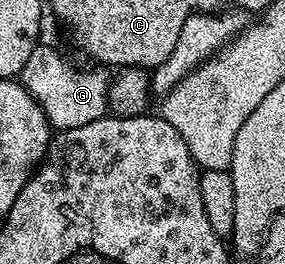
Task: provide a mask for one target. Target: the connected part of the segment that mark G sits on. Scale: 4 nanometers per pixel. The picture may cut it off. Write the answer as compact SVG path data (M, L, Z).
M37 44L34 52L30 52L26 64L22 64L18 81L26 88L26 92L30 92L30 96L40 105L42 112L48 115L49 127L56 132L82 128L82 124L90 124L94 120L105 117L110 110L109 71L104 68L79 70L78 67L71 66L54 47L44 45Z

